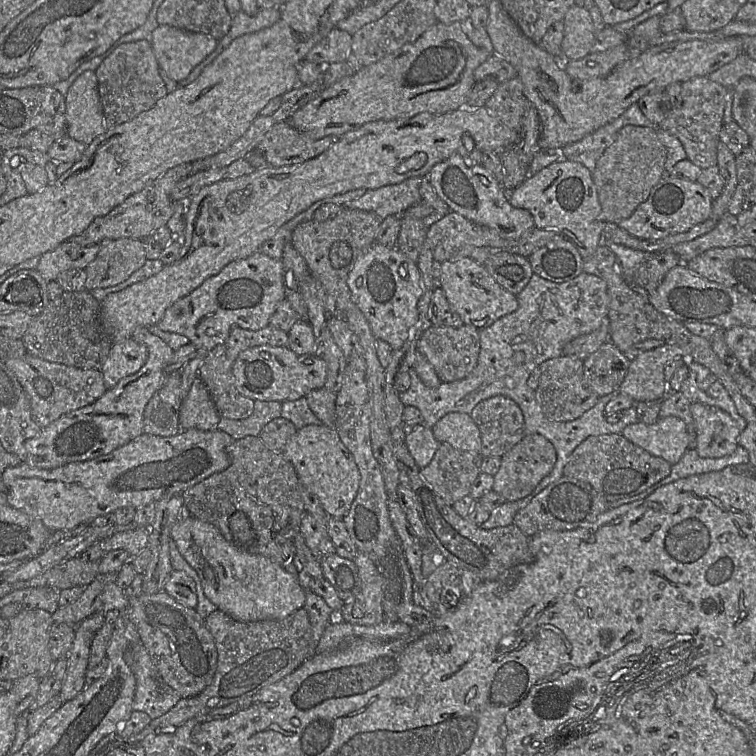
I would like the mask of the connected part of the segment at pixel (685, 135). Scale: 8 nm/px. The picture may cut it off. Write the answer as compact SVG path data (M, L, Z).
M708 77L692 78L681 83L681 87L681 107L673 108L668 118L657 126L680 140L687 159L693 164L701 169L716 166L718 162L717 148L720 142L720 132L724 125L723 117L728 89Z

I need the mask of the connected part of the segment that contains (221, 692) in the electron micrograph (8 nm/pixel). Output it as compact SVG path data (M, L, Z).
M302 607L281 620L264 620L258 622L239 622L228 614L216 609L206 619L206 625L212 634L218 653L217 668L212 682L200 694L182 697L168 712L152 720L141 732L128 737L128 742L139 742L148 736L158 734L186 723L188 720L209 714L212 710L250 698L265 686L274 684L296 670L304 661L311 658L316 651L318 641L314 639L311 622L307 611Z

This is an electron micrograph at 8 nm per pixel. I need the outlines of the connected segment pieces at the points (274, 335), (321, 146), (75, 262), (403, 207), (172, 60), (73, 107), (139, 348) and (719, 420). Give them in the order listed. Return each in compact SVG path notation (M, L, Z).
M271 325L260 330L233 327L228 339L223 344L216 346L205 356L199 368L199 377L205 383L221 417L232 420L243 420L248 418L254 410L255 400L242 395L235 384L232 369L239 354L249 348L261 345L287 347L288 343L288 333Z
M282 121L272 126L257 149L264 154L269 166L289 166L317 157L334 143L335 138L312 139L289 122Z
M65 241L40 256L36 271L46 282L56 280L64 271L85 269L96 258L99 249L99 244L81 246L72 241Z
M413 177L401 183L370 189L349 203L350 208L374 212L381 219L389 215L402 216L411 206L422 201L420 196L421 177Z
M159 25L152 32L152 48L160 68L176 82L211 54L218 41L200 32Z
M95 71L80 74L65 95L66 135L86 146L107 131Z
M133 338L114 342L100 371L107 390L121 379L137 373L148 359L148 348Z
M703 403L690 406L695 424L694 448L701 457L715 458L735 451L741 430L728 413Z

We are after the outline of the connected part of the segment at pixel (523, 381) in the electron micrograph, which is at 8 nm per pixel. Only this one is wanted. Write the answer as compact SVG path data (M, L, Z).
M582 272L572 280L557 283L533 273L525 288L518 294L518 308L492 325L480 331L480 353L474 370L464 379L441 382L437 388L429 388L410 369L411 385L399 398L404 406L413 406L421 411L424 427L433 428L446 414L459 412L471 414L481 401L496 395L506 396L520 407L525 423L525 435L541 434L555 447L557 460L553 470L544 477L531 494L513 502L504 502L495 508L480 527L492 529L513 524L516 513L548 485L563 475L563 468L575 448L590 436L621 434L626 426L638 422L636 403L622 411L622 417L614 424L607 422L605 406L616 397L610 393L601 398L588 411L572 421L558 422L548 419L536 401L535 390L527 385L532 371L546 360L562 355L564 346L572 339L598 329L608 319L609 295L606 283L598 276Z

